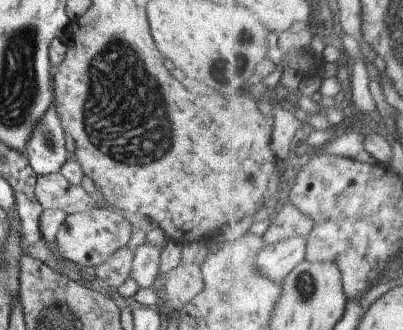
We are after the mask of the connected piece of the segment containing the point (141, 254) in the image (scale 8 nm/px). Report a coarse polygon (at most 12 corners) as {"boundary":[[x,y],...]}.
{"boundary":[[151,236],[136,247],[129,278],[149,288],[159,267],[165,239]]}

